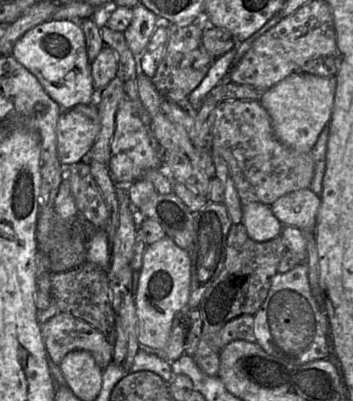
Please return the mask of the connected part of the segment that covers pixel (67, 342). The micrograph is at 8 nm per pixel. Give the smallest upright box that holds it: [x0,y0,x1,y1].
[41,313,113,370]

